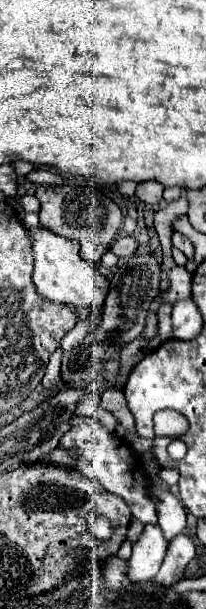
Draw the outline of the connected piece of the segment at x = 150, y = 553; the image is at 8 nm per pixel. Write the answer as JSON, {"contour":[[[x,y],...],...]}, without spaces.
{"contour":[[[145,526],[139,540],[133,544],[133,554],[129,558],[127,576],[131,582],[147,582],[151,580],[165,558],[167,540],[159,526]]]}

